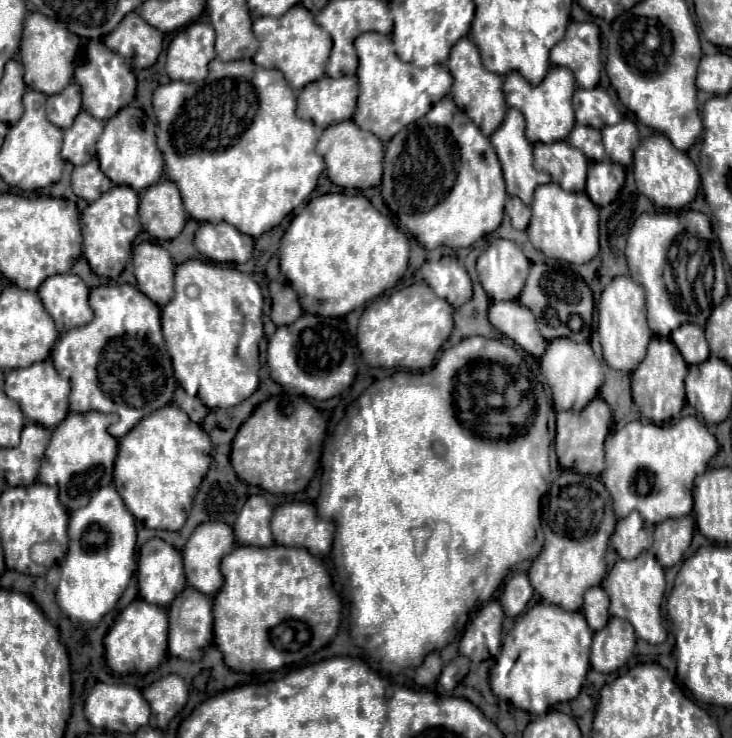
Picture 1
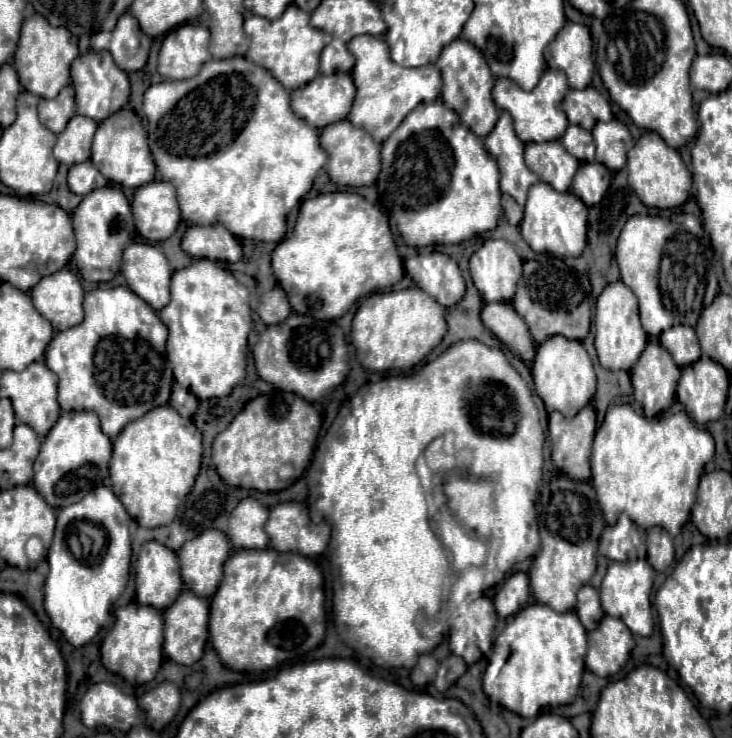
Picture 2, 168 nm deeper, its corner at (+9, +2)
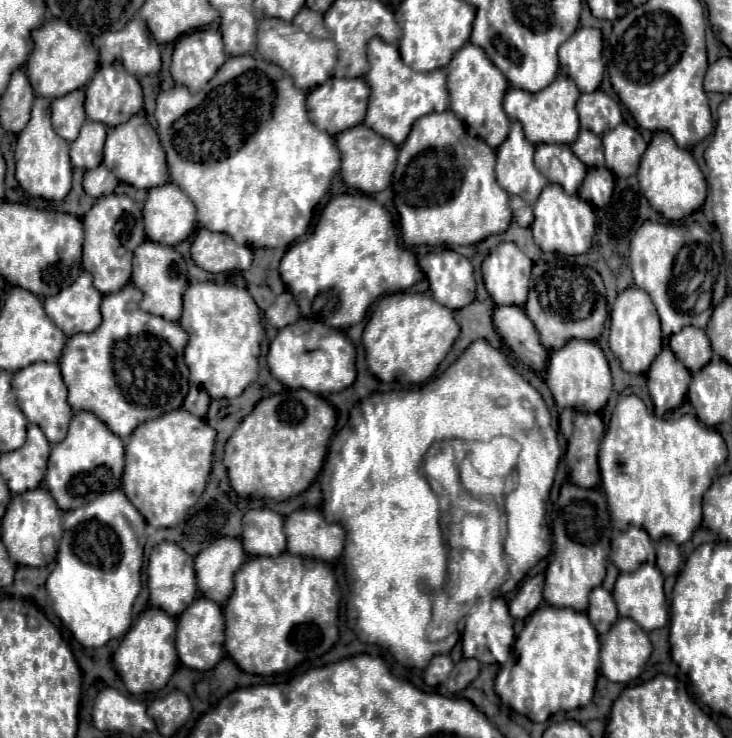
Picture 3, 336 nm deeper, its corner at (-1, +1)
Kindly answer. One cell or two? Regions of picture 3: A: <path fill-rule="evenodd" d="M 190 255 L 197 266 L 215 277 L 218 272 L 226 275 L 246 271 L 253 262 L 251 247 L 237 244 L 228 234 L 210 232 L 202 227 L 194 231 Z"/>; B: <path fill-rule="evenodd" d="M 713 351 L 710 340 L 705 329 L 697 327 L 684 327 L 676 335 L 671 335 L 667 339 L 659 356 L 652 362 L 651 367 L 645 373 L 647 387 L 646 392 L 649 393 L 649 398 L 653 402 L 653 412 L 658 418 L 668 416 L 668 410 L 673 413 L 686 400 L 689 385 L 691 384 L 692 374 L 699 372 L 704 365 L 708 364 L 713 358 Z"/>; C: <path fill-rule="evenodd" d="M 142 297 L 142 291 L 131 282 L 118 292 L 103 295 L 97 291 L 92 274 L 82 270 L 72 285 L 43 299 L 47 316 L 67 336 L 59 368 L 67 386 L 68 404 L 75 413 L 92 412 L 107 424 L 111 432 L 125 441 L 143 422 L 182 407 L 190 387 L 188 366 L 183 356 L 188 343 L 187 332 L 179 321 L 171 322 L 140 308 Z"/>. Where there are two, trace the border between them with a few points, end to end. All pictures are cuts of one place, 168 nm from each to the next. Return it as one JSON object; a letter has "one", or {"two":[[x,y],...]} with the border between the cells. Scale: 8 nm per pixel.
{"A":"one","B":{"two":[[666,345],[678,359],[692,373]]},"C":{"two":[[103,295],[100,303],[101,321],[99,324],[91,331],[75,333],[67,337]]}}

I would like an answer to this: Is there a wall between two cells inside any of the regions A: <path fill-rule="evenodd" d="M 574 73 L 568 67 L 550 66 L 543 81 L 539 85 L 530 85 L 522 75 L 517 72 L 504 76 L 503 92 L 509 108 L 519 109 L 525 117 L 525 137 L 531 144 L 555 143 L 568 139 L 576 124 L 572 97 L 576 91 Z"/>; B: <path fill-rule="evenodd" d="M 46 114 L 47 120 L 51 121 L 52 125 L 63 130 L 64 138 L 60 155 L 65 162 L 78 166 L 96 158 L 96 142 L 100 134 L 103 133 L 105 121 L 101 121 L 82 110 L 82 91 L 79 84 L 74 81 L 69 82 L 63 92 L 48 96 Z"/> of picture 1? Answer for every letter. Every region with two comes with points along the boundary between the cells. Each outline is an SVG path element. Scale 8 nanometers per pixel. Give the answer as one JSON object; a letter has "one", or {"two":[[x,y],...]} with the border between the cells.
{"A":"one","B":{"two":[[82,110],[72,120],[63,130]]}}

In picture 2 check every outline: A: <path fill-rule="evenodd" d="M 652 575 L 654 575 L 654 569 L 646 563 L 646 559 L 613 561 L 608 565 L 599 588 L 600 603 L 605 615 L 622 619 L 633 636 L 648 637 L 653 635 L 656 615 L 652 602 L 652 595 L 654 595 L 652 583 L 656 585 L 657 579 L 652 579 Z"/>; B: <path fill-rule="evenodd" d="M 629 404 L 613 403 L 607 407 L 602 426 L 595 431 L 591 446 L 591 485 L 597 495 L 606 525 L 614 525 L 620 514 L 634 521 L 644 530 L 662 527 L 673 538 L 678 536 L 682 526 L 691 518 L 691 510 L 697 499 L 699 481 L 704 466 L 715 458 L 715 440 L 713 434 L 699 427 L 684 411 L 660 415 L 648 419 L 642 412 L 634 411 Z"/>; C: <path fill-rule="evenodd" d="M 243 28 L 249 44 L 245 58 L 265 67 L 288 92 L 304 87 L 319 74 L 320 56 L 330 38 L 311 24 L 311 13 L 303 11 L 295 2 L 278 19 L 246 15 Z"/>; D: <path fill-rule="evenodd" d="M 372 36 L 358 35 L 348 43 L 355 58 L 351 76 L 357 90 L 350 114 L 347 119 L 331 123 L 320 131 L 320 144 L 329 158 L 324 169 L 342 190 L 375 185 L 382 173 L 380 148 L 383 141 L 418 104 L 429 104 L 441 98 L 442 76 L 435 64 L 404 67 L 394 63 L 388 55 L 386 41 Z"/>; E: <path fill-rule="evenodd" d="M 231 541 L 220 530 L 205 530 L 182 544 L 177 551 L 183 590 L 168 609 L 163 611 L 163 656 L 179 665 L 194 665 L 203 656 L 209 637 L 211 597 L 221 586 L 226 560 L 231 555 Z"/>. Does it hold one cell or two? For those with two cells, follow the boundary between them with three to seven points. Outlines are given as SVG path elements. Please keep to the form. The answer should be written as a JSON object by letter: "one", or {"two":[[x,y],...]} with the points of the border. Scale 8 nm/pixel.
{"A":"one","B":"one","C":"one","D":{"two":[[347,117],[354,125],[361,127],[380,144]]},"E":{"two":[[184,589],[192,590],[209,601]]}}

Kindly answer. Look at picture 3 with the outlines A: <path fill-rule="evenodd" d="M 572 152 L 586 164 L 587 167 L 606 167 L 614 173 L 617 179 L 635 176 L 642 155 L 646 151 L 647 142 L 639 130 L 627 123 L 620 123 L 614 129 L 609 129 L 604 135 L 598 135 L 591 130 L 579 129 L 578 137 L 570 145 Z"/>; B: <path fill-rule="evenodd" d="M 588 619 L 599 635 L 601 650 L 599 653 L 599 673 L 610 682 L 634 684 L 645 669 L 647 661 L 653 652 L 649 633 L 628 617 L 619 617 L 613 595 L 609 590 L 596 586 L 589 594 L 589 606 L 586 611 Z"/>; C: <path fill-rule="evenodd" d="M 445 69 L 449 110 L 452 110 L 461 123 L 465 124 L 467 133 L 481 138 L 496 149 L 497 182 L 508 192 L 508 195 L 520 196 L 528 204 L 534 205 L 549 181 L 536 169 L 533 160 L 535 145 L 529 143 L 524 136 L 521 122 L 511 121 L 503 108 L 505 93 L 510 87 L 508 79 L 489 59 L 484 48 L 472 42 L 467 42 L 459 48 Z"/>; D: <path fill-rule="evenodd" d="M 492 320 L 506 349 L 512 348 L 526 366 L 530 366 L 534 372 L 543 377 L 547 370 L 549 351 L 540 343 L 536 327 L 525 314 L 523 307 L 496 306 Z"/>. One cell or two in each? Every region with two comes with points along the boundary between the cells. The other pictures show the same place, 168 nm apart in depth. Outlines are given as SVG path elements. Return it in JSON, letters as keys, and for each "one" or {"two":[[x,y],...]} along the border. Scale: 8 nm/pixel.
{"A":{"two":[[601,135],[600,142],[602,144],[605,166]]},"B":{"two":[[619,617],[604,633],[599,635]]},"C":{"two":[[511,121],[506,138],[495,148]]},"D":"one"}

